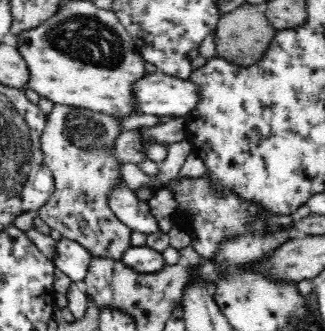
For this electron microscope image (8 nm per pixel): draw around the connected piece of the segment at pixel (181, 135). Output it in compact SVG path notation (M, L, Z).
M174 117L166 123L160 122L154 127L139 129L144 152L148 160L160 163L166 159L170 143L186 141L186 119Z

